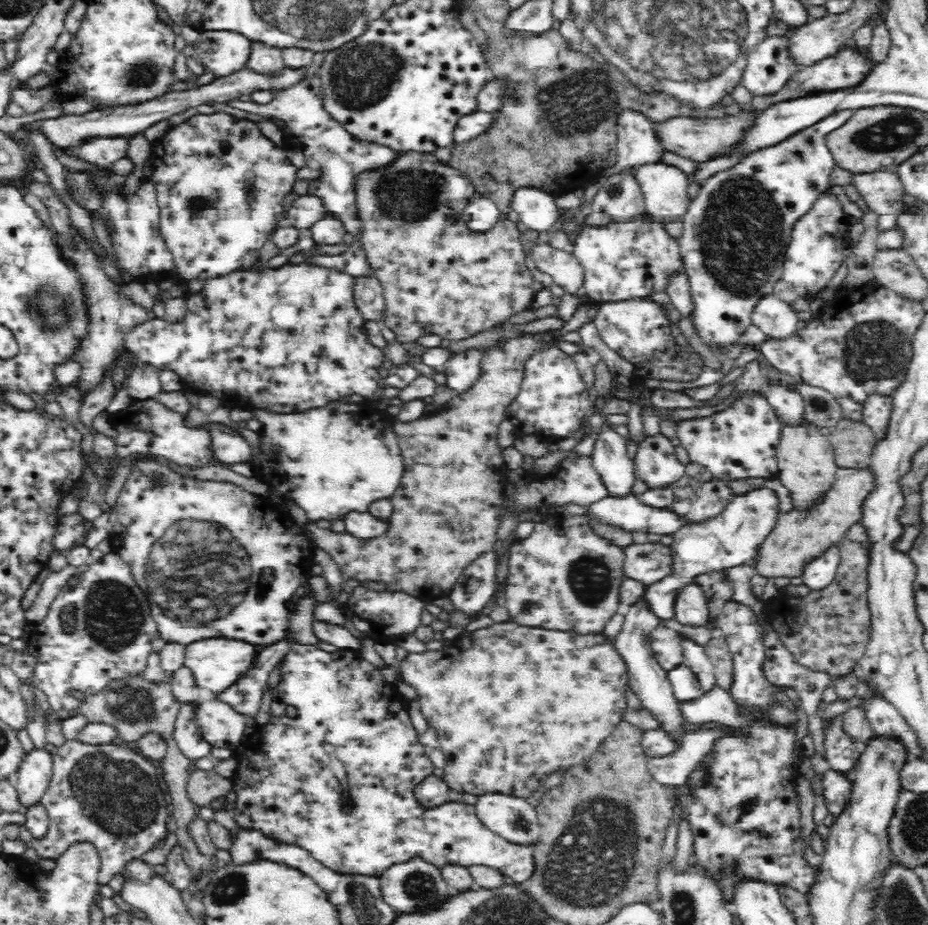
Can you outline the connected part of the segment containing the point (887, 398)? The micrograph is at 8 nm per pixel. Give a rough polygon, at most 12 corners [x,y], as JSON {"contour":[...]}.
{"contour":[[870,393],[861,421],[876,440],[886,434],[892,395]]}

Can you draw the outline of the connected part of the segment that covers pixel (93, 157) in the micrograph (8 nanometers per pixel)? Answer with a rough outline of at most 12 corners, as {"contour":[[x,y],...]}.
{"contour":[[91,136],[63,154],[109,169],[127,156],[127,137]]}

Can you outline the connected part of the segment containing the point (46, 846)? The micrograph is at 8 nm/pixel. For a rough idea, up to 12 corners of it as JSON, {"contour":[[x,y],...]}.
{"contour":[[67,740],[29,846],[99,856],[100,885],[168,834],[152,760]]}

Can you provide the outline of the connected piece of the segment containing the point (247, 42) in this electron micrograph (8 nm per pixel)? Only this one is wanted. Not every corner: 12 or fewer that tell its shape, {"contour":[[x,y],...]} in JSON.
{"contour":[[201,32],[192,46],[215,78],[244,69],[252,41]]}

